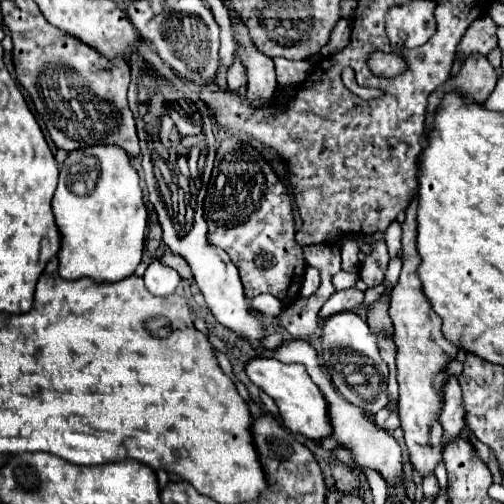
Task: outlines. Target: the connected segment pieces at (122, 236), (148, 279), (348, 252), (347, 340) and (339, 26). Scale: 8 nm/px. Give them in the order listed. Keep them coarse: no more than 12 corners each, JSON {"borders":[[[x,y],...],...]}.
{"borders":[[[124,149],[72,151],[52,211],[60,277],[116,283],[146,205]],[[158,259],[148,265],[144,283],[152,295],[166,297],[180,275]],[[354,239],[342,245],[342,269],[358,267],[360,245]],[[342,311],[322,331],[340,395],[380,411],[388,365],[366,321]],[[340,19],[334,27],[324,55],[334,55],[352,37],[350,21]]]}

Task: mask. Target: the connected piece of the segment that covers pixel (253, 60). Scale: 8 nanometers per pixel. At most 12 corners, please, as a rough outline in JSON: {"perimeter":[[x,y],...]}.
{"perimeter":[[228,11],[248,71],[248,101],[270,103],[276,91],[272,59],[252,47],[240,15]]}

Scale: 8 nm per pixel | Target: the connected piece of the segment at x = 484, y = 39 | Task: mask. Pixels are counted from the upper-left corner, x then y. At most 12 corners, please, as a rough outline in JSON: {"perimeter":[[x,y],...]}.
{"perimeter":[[484,15],[476,19],[458,45],[466,59],[488,55],[498,47],[496,23]]}

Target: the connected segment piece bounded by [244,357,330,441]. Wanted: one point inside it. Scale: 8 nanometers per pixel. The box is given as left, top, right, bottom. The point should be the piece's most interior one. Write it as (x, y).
(303, 408)

